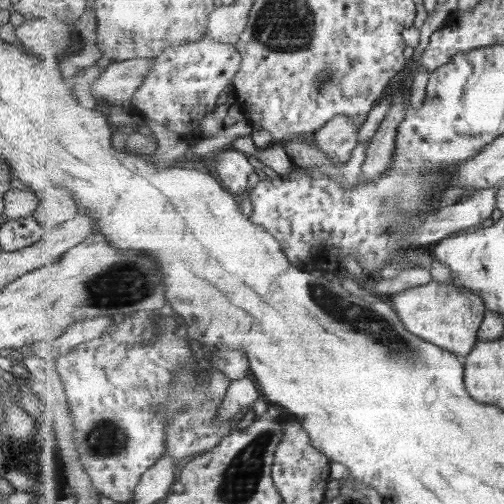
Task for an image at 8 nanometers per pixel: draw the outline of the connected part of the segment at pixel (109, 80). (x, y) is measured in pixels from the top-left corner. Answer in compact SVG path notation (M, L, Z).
M143 57L111 62L91 85L91 93L95 99L103 98L109 105L129 106L151 72L154 59Z

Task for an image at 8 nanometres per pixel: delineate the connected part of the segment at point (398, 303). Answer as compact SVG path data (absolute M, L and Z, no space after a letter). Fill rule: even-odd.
M432 281L424 286L403 290L388 299L398 311L407 330L462 359L469 356L478 344L478 334L488 311L481 296L466 287L456 286L454 282Z

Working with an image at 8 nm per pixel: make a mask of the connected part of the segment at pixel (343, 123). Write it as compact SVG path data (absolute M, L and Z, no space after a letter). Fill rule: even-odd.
M340 114L333 117L313 137L316 147L335 165L351 161L355 148L359 145L360 127L350 116Z

